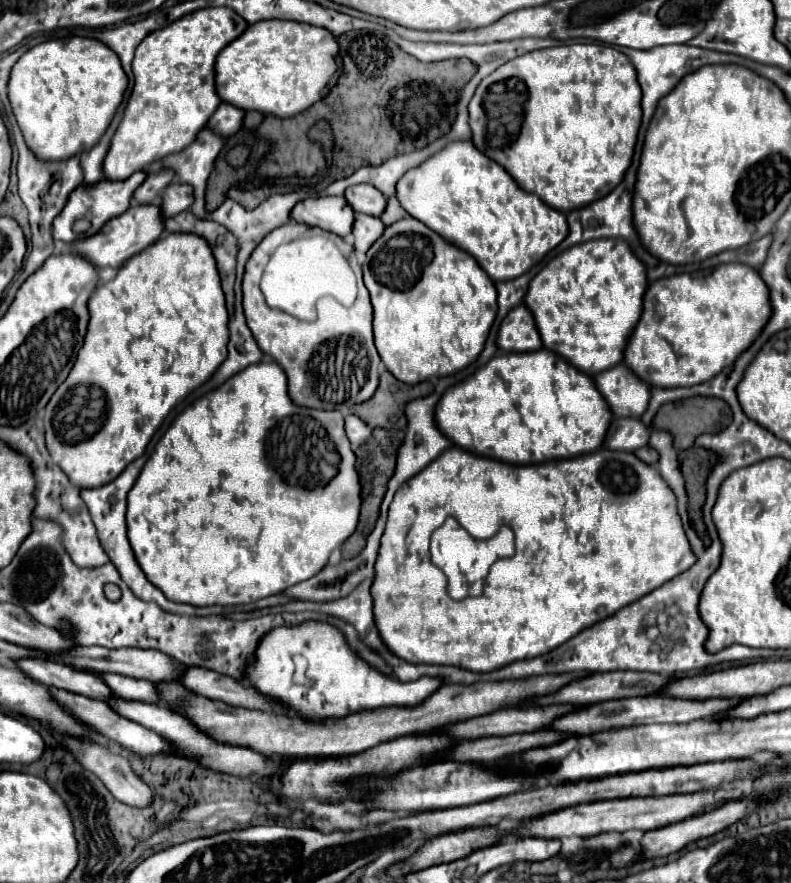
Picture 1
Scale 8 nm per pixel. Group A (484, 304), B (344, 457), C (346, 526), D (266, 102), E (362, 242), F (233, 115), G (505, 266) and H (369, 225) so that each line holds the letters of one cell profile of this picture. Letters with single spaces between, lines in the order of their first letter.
A
B C
D
E H
F
G

